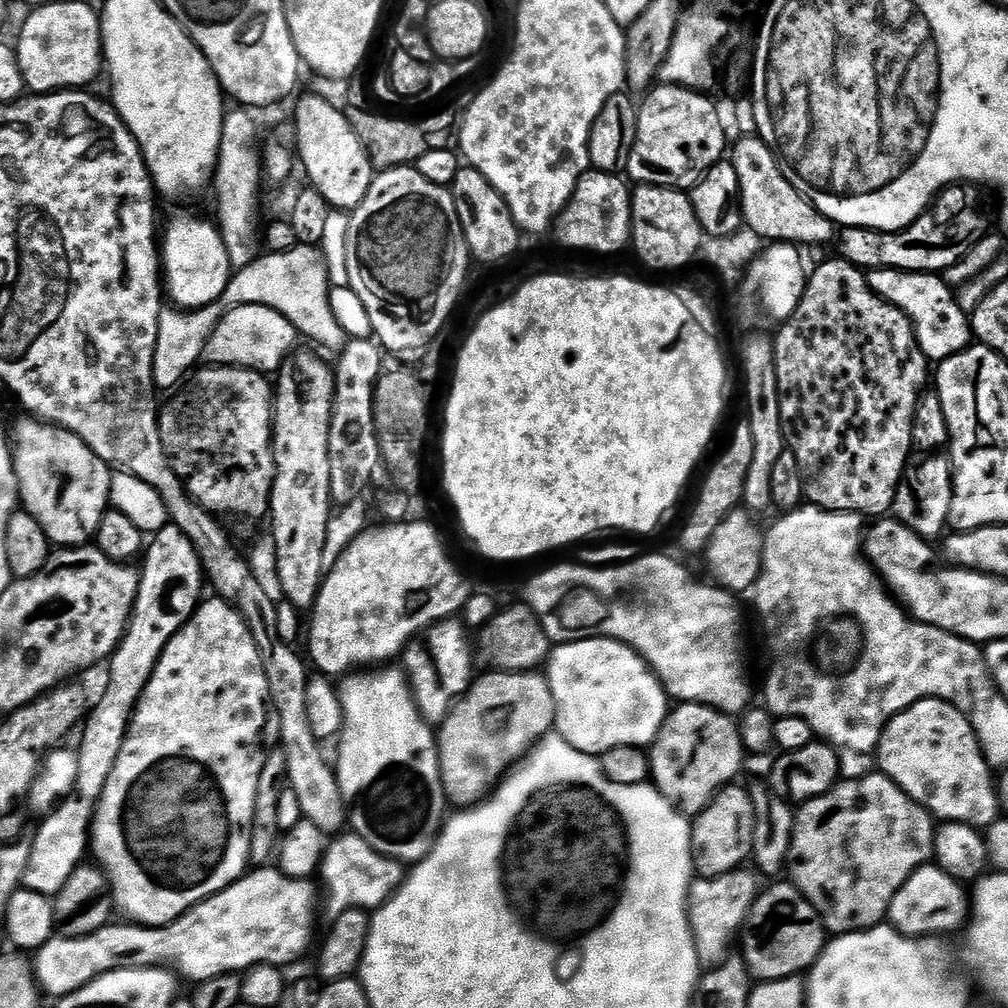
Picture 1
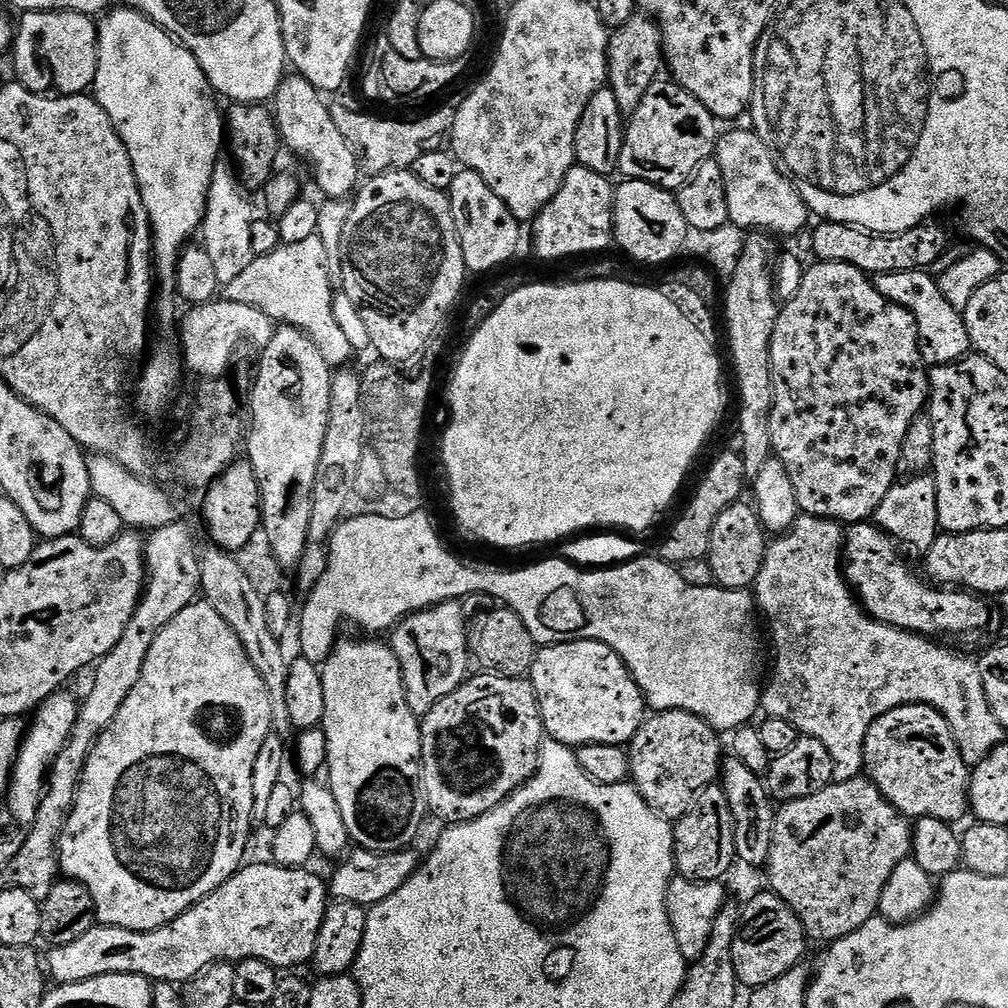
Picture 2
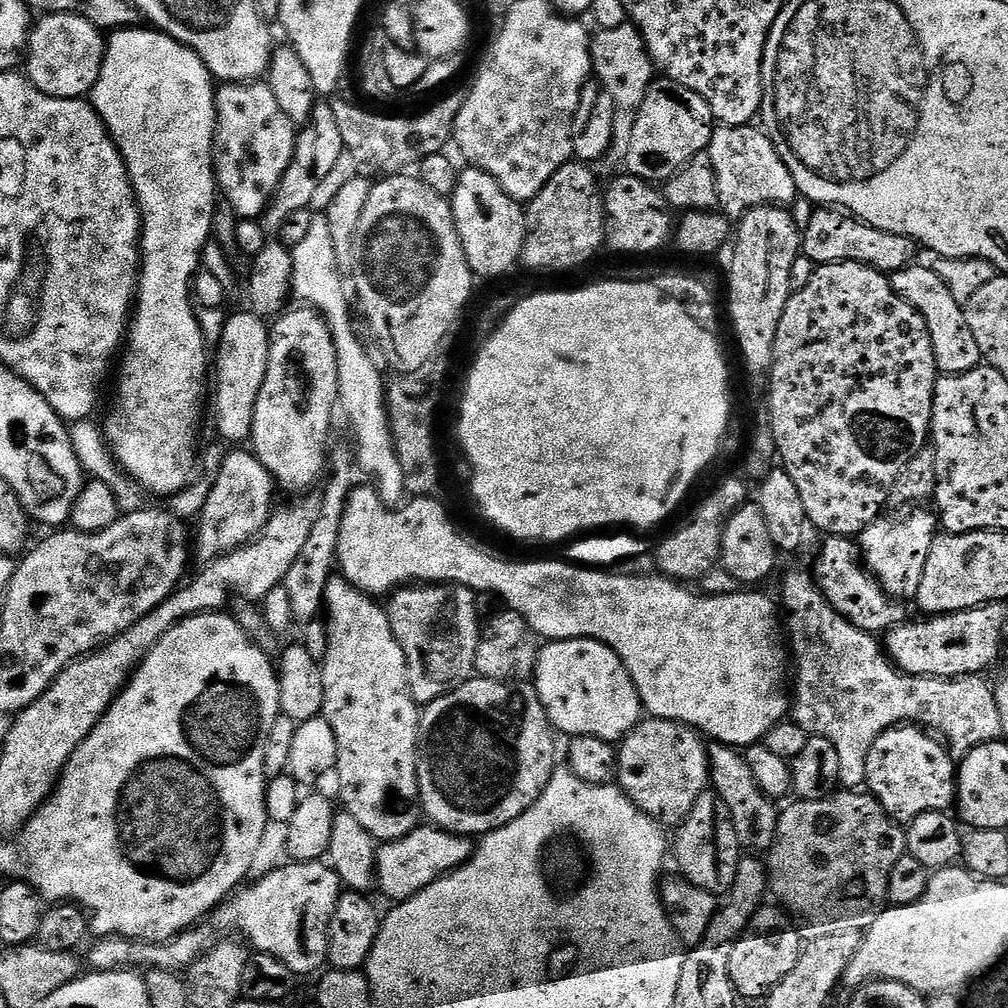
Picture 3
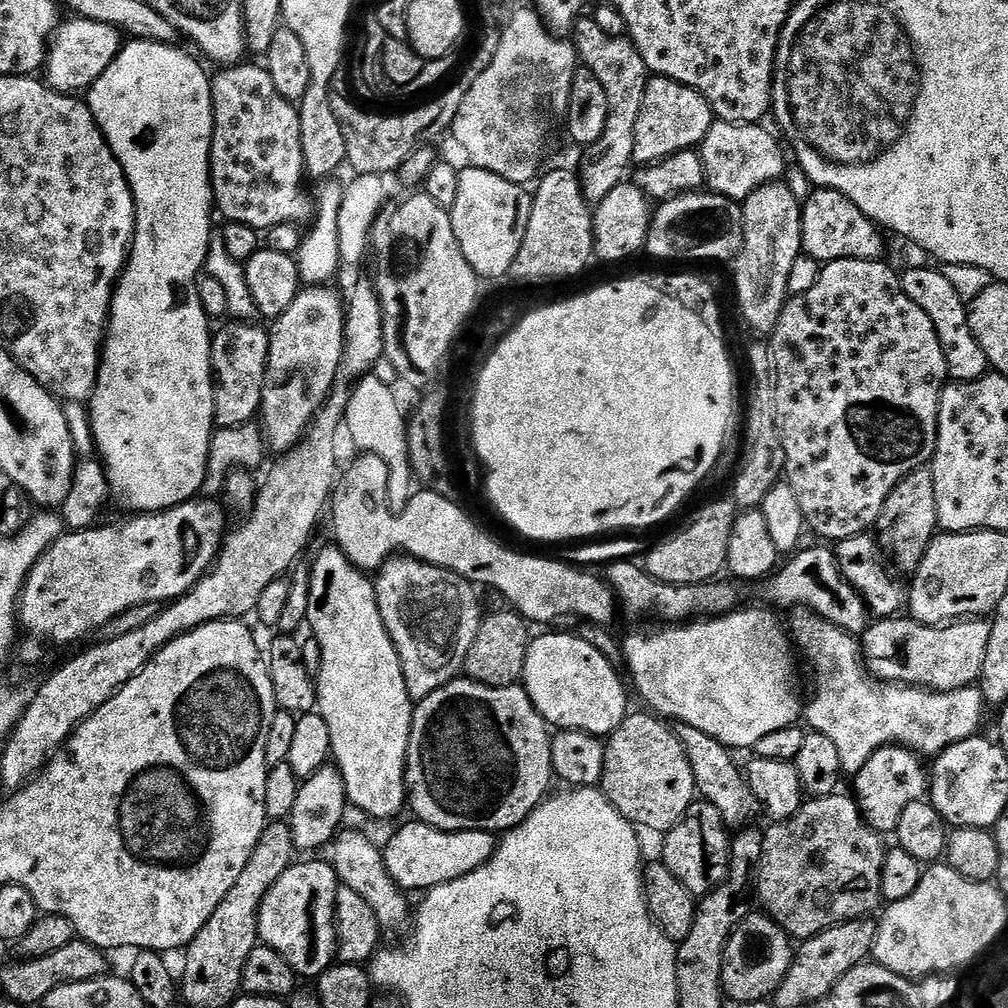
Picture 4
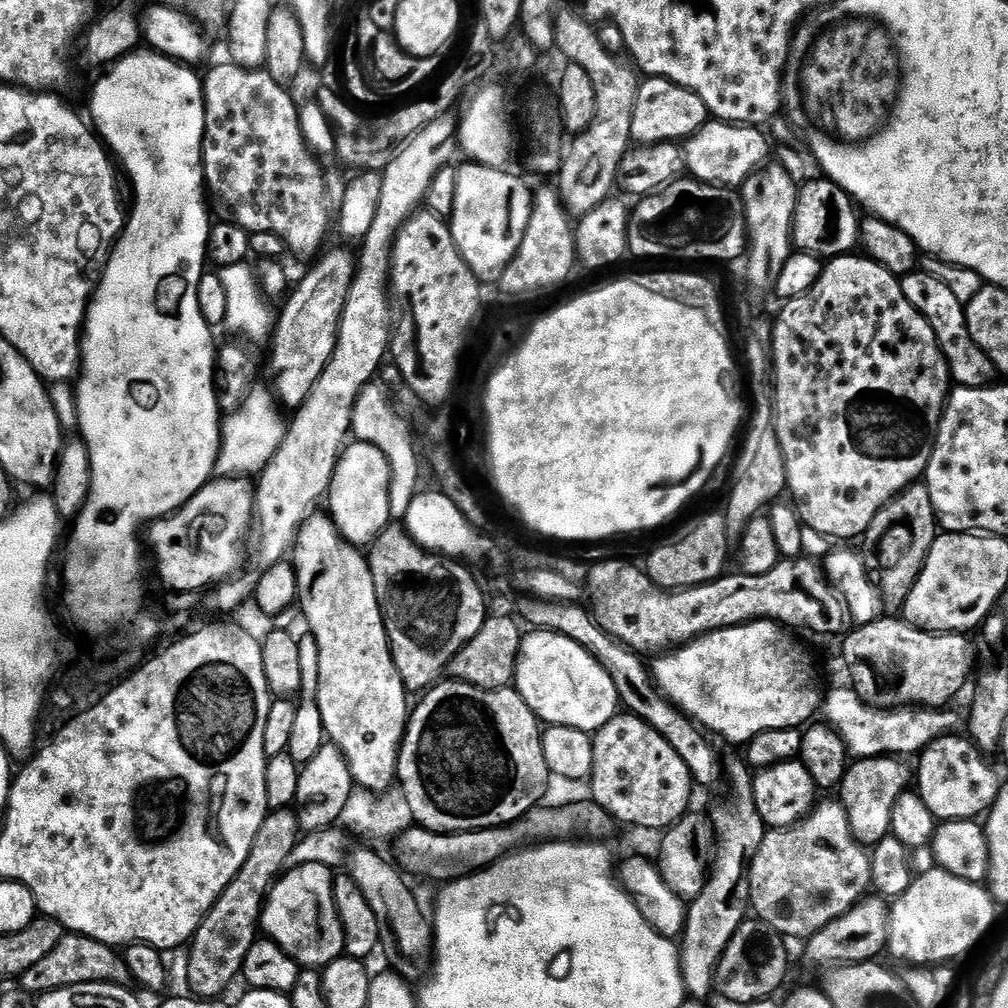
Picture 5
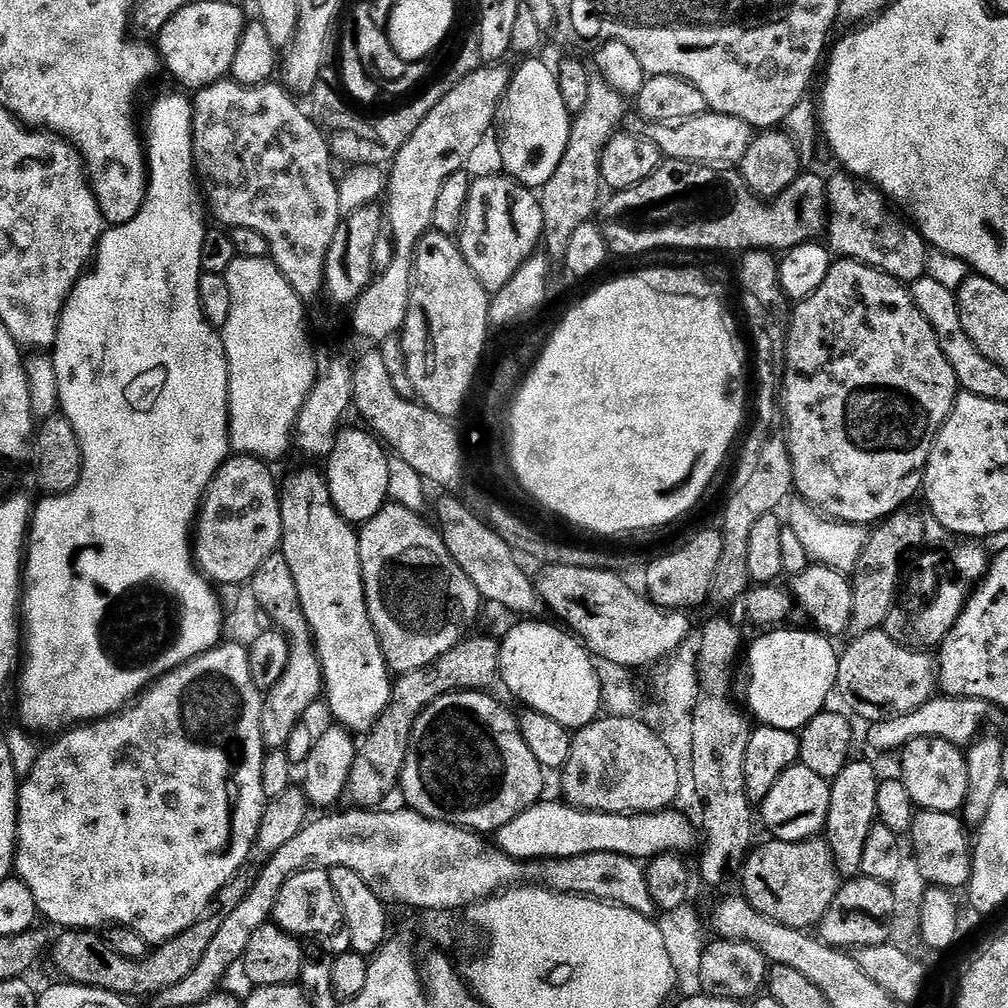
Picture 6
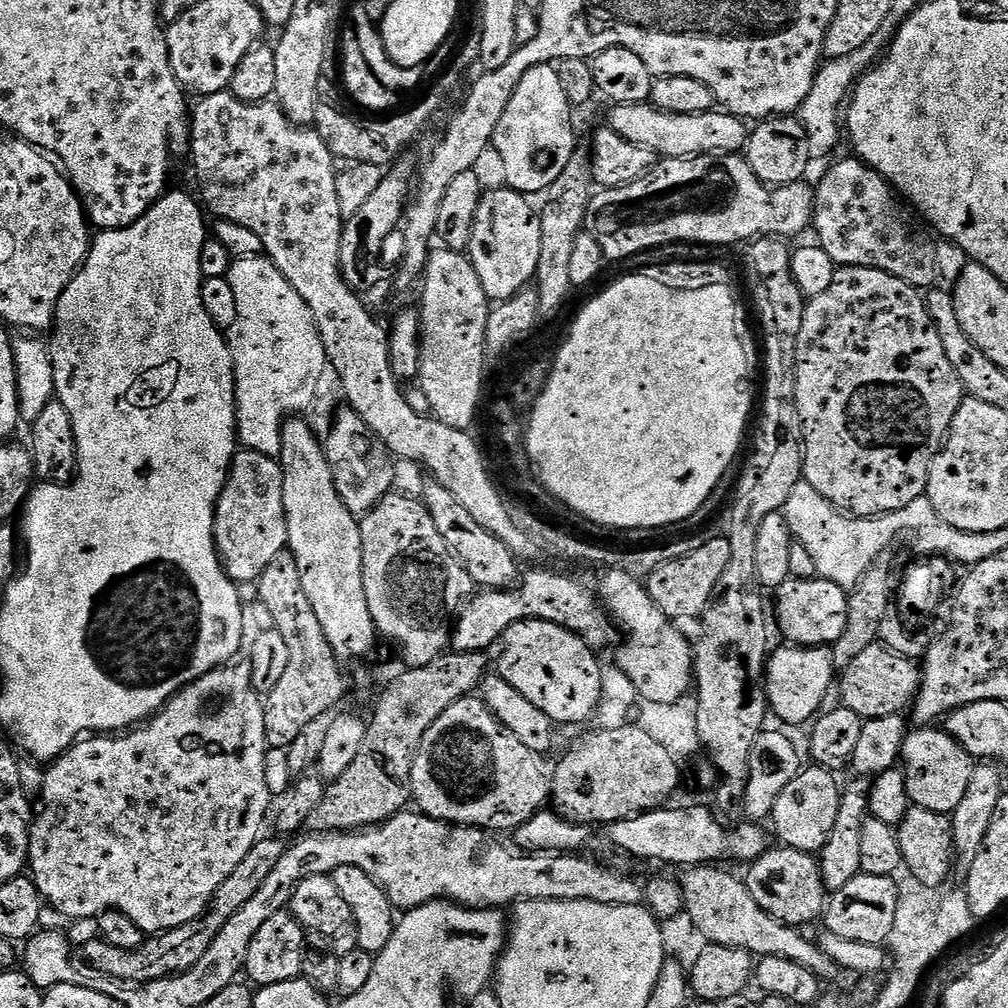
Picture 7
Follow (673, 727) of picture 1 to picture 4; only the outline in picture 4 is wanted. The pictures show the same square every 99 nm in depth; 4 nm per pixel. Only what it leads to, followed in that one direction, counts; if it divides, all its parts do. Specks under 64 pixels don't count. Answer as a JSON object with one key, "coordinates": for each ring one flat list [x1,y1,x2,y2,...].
{"coordinates":[[635,712,625,716,620,727,607,737,602,791,631,824,666,834,689,815,697,799,694,770,682,742,661,717]]}

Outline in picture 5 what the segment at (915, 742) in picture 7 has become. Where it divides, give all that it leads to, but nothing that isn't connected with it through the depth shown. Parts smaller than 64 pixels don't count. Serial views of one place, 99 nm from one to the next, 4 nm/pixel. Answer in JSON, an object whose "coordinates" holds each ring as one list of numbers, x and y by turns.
{"coordinates":[[956,735,938,737,932,744,927,744,918,756,920,765,916,768,914,788,919,792,922,802,930,806,930,814,934,814,940,822,983,817,995,804,1002,787,1002,781,987,764,988,760,980,749,970,739]]}

